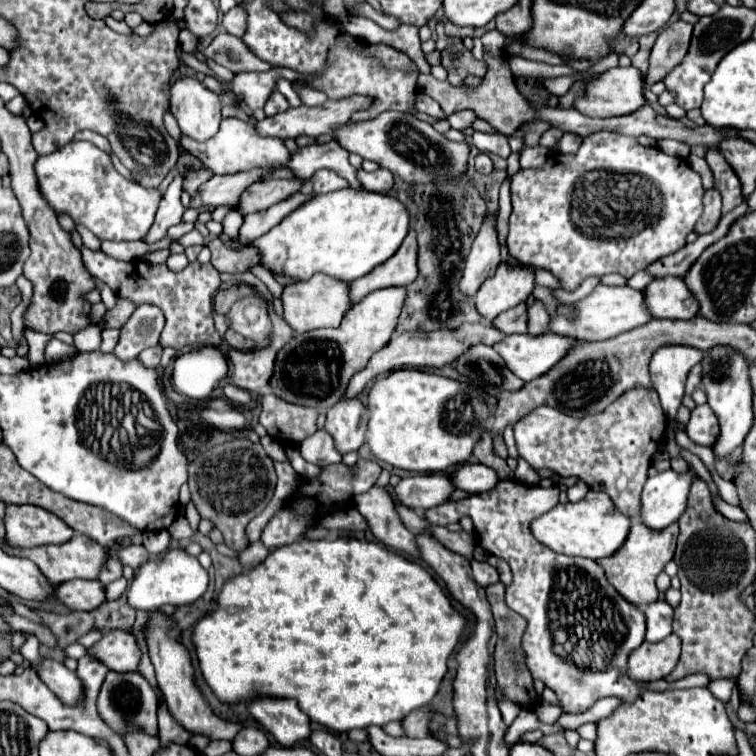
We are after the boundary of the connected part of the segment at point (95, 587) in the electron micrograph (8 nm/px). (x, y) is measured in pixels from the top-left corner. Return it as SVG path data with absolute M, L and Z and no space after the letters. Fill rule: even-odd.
M74 579L54 587L54 599L74 611L92 611L104 601L104 585L94 581Z

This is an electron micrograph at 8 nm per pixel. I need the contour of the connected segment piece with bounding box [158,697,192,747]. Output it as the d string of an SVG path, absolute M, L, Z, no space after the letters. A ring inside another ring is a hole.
M160 697L160 705L158 705L158 730L160 737L160 745L166 747L168 743L175 742L185 745L190 741L192 733L188 733L174 717L170 717L172 713L168 711L168 705L164 701L164 697Z

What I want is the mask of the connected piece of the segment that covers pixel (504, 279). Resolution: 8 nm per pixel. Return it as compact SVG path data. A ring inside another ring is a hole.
M500 263L496 273L488 277L476 293L476 309L480 317L492 323L500 313L526 301L534 289L534 273L526 267Z

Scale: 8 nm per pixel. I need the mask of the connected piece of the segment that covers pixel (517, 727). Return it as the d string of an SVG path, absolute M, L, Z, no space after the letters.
M520 711L520 715L516 717L516 721L508 727L506 731L506 743L512 745L514 741L512 739L520 739L522 733L526 731L540 730L544 735L556 734L559 732L565 732L566 729L561 727L558 723L552 725L545 725L538 721L536 713L534 711Z

